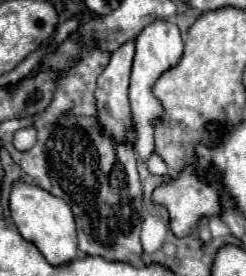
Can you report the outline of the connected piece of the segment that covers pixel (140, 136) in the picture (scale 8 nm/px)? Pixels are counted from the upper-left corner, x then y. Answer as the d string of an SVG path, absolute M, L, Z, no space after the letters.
M155 20L151 24L147 24L135 38L135 60L133 60L133 70L131 70L131 84L129 84L129 102L131 102L131 112L133 112L133 120L135 120L135 128L137 128L137 144L135 144L135 152L139 156L139 160L147 160L149 154L155 150L153 144L153 122L157 118L163 116L161 104L159 100L153 96L151 86L155 84L155 80L167 70L173 68L179 58L183 54L183 40L181 40L181 32L179 28L169 22L169 20Z

